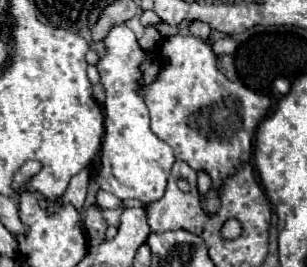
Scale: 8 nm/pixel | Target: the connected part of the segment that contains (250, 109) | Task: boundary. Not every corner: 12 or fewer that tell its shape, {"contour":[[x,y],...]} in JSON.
{"contour":[[196,36],[162,40],[152,132],[212,186],[252,158],[270,100]]}

